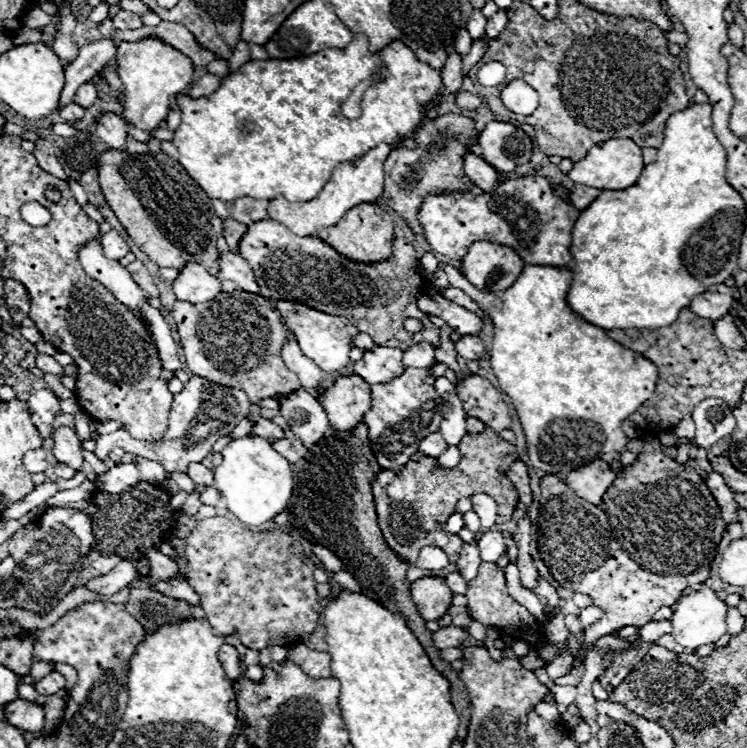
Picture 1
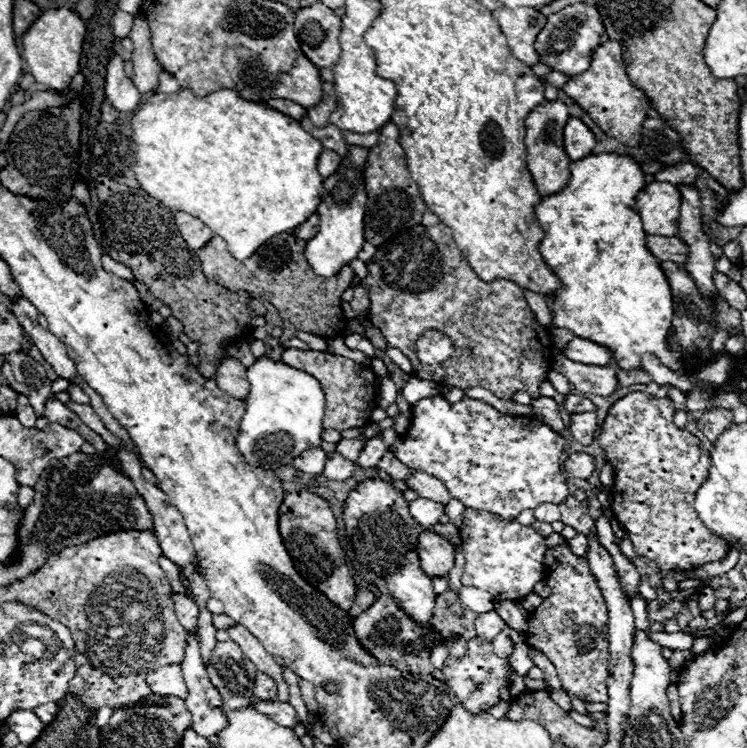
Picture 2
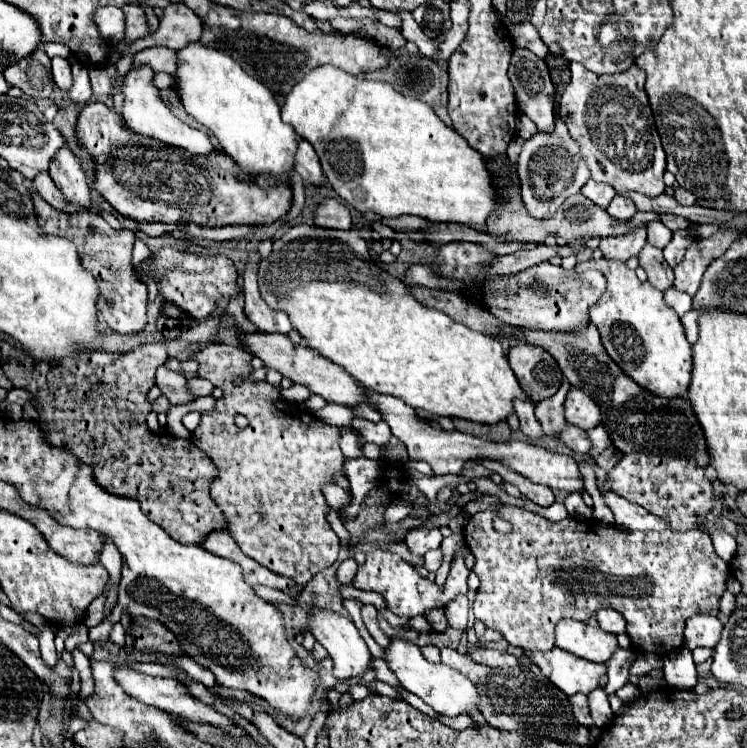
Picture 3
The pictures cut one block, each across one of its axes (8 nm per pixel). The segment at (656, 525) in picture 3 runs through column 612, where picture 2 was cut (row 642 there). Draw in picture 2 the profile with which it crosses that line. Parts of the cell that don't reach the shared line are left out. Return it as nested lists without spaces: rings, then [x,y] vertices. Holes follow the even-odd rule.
[[[504,630],[504,632],[500,632],[496,638],[494,638],[494,648],[496,648],[496,654],[498,656],[504,656],[504,658],[508,658],[512,652],[514,652],[514,644],[512,644],[512,640],[510,640],[510,634],[508,634],[508,630]]]

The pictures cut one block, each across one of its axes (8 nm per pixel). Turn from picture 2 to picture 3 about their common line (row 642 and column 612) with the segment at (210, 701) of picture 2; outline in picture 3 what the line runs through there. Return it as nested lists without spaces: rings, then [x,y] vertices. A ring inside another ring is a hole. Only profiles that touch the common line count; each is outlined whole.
[[[588,180],[582,188],[582,194],[586,198],[590,198],[594,204],[602,206],[602,208],[608,208],[610,200],[616,196],[614,188],[608,186],[608,184],[602,184],[602,182],[594,182],[594,180]]]

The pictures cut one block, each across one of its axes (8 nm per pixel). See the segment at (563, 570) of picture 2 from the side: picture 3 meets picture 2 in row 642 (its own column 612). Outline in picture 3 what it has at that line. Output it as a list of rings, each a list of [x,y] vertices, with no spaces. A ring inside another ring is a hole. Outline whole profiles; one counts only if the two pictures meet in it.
[[[502,506],[500,508],[500,514],[512,522],[512,532],[510,534],[500,534],[492,528],[492,522],[494,522],[494,514],[490,510],[486,512],[478,512],[470,518],[468,526],[464,528],[464,538],[466,538],[466,544],[468,544],[468,550],[474,554],[476,558],[476,564],[474,564],[474,572],[478,574],[480,578],[480,588],[476,592],[476,598],[474,598],[474,604],[472,604],[472,610],[474,610],[474,616],[478,620],[482,620],[488,628],[500,632],[508,642],[510,646],[518,646],[518,648],[524,648],[524,650],[550,650],[554,648],[554,628],[560,620],[580,620],[580,622],[586,622],[592,614],[596,614],[600,608],[614,608],[618,610],[624,620],[626,620],[626,634],[630,636],[632,640],[632,648],[636,652],[652,652],[652,654],[658,654],[658,656],[664,656],[668,654],[670,650],[674,648],[680,648],[682,646],[682,640],[684,640],[684,624],[690,616],[694,614],[718,614],[718,602],[726,590],[726,580],[730,576],[730,570],[728,570],[728,564],[724,564],[724,560],[720,560],[720,556],[716,556],[714,548],[712,548],[712,540],[710,536],[704,532],[704,530],[688,530],[688,532],[624,532],[624,530],[618,530],[614,526],[606,526],[606,524],[600,524],[596,520],[582,520],[582,518],[564,518],[560,522],[552,522],[552,520],[546,520],[542,518],[540,514],[534,514],[526,508],[518,508],[518,506]]]

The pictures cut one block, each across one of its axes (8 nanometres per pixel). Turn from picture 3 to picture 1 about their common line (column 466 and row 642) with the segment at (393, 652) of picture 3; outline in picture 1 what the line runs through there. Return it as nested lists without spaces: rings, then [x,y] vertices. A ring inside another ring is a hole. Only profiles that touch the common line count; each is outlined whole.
[[[712,588],[694,590],[674,606],[672,636],[684,648],[716,642],[726,634],[728,606]]]

